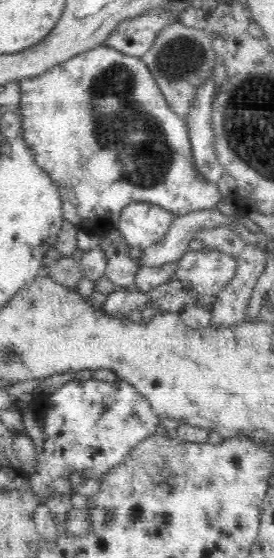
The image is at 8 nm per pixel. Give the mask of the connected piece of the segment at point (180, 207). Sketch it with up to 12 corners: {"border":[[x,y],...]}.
{"border":[[106,45],[19,80],[64,220],[214,210],[186,119]]}

